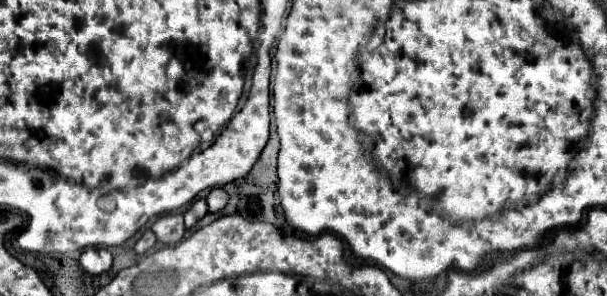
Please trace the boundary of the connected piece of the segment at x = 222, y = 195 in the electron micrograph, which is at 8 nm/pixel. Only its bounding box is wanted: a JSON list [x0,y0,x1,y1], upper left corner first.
[207,189,229,213]

